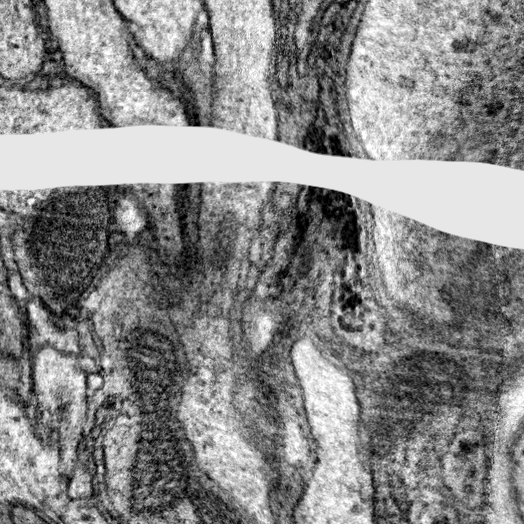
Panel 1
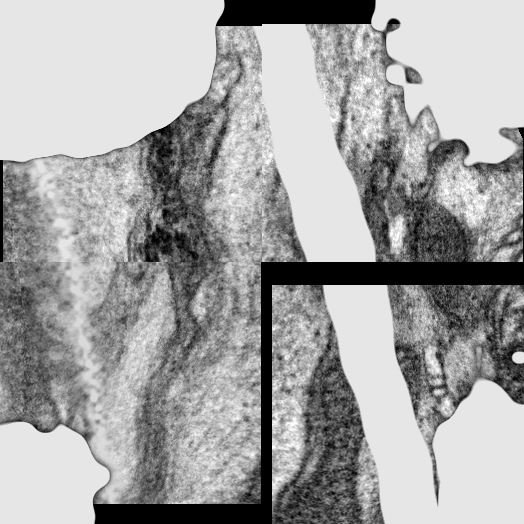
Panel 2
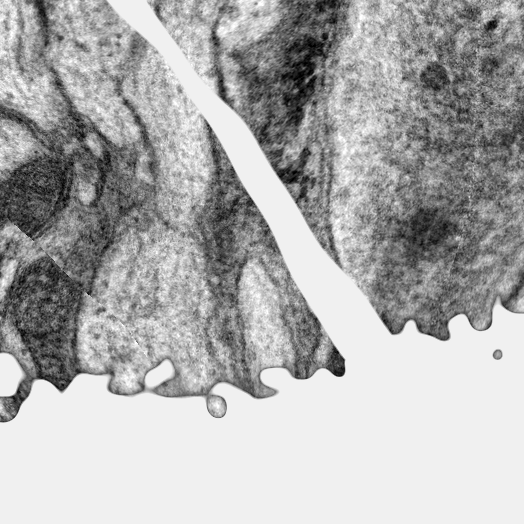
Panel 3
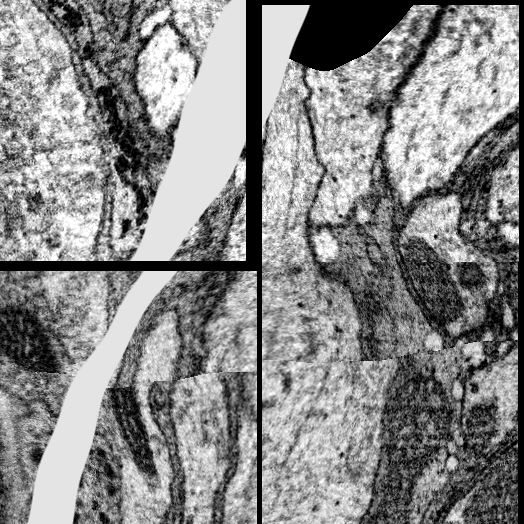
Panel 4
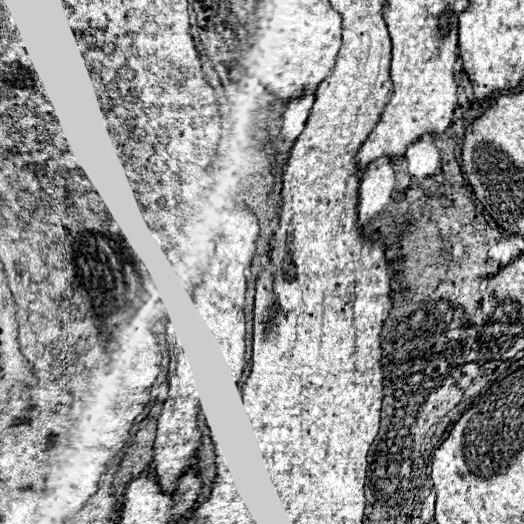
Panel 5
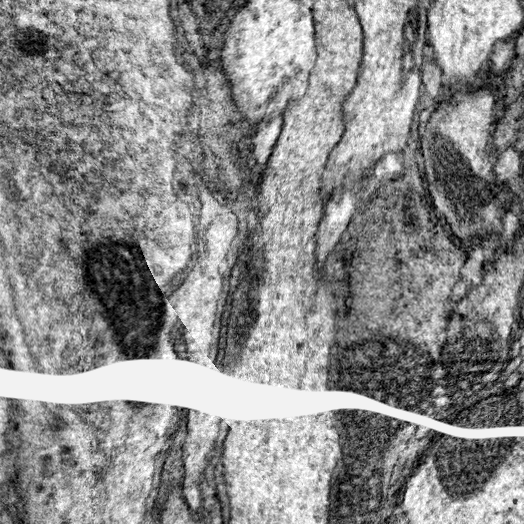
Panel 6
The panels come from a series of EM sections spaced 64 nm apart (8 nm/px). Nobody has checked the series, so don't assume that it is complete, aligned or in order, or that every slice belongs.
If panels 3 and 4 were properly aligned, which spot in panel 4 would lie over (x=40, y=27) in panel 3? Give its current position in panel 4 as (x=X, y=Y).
(x=401, y=98)

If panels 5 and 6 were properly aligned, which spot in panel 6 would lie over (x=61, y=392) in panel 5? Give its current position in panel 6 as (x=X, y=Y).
(x=91, y=430)

